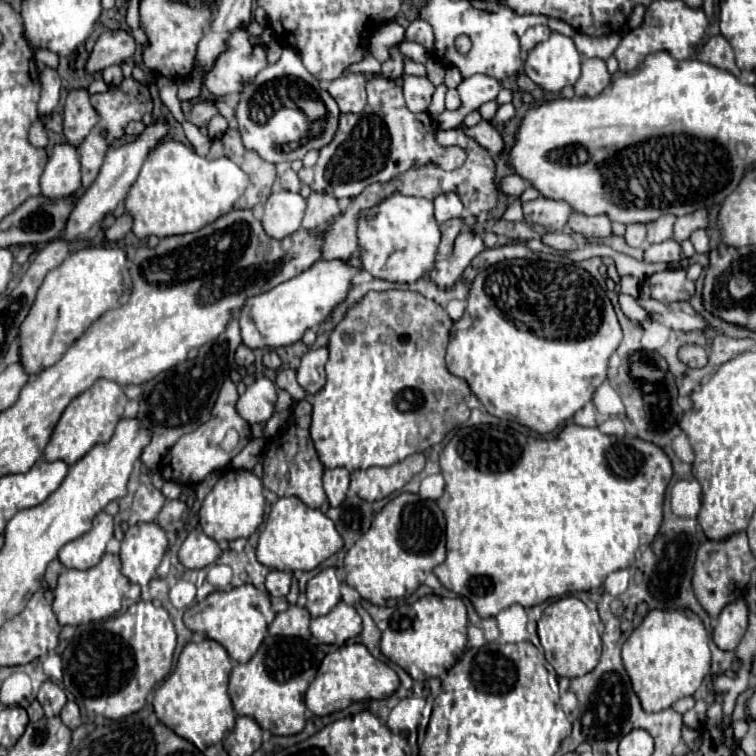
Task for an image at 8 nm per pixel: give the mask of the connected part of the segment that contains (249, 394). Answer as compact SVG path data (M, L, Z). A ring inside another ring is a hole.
M257 378L237 402L237 412L249 424L263 424L271 418L277 402L277 388L269 378Z

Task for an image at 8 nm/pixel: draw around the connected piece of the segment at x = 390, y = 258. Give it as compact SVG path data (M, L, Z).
M395 192L387 196L387 200L381 200L379 204L359 214L357 238L363 270L367 270L373 278L413 284L423 276L425 270L433 268L441 232L439 224L433 218L431 200L403 196Z

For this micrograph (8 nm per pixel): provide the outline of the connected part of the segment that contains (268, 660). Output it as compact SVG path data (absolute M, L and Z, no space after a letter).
M267 636L263 644L259 646L257 654L249 662L237 664L235 670L231 672L229 696L231 696L235 712L239 716L251 716L263 730L269 730L271 734L277 734L277 736L289 736L289 734L301 732L305 726L305 692L311 680L315 678L319 664L321 664L319 652L313 642L301 640L301 638Z

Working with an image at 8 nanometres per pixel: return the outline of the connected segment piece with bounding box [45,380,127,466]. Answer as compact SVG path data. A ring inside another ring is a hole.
M97 380L87 392L77 396L63 412L61 420L57 422L53 436L45 448L45 460L55 462L63 460L67 466L73 466L77 460L81 460L95 444L105 444L111 440L115 432L115 424L123 418L123 406L127 402L127 396L123 388L111 380Z

